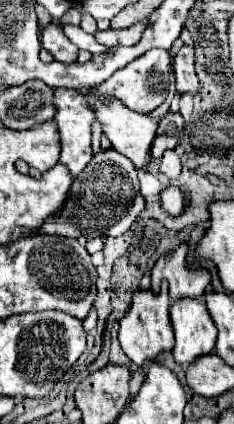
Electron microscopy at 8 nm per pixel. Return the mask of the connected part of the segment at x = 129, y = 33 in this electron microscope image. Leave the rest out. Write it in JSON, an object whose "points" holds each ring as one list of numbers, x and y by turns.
{"points":[[144,18,142,22,136,22,134,26,126,28,126,30,106,30,106,32,98,32,96,40,108,48,112,46,132,46,140,40,142,32,148,26,148,18]]}

